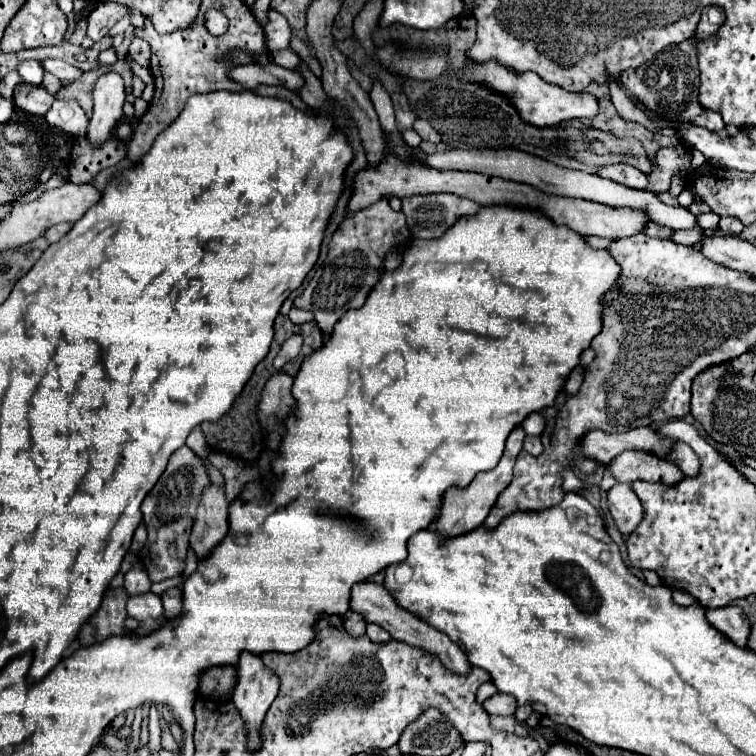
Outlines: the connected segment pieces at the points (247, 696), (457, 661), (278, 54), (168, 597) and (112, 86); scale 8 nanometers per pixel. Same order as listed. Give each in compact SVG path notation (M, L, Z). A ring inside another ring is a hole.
M248 651L240 653L240 659L236 663L236 675L238 681L232 693L232 701L236 703L238 711L246 721L250 749L258 749L260 745L258 727L262 725L268 707L278 695L280 679L274 677L270 669L266 669L258 655L252 655Z
M364 581L364 583L354 585L354 589L352 589L350 595L352 595L350 597L350 609L356 611L356 613L360 613L368 623L376 623L376 625L384 627L396 641L404 641L408 645L414 645L418 649L428 651L430 655L438 657L442 661L442 665L446 669L450 669L452 673L456 673L456 675L466 675L466 673L472 671L472 665L470 665L468 657L462 653L462 649L456 643L450 641L450 637L446 637L446 633L434 629L426 621L418 619L416 615L412 615L410 611L406 611L404 607L400 607L382 585L374 583L374 581Z
M280 49L280 51L272 51L272 61L288 69L298 69L300 57L292 49Z
M178 587L168 589L162 593L162 603L168 619L174 619L176 615L182 613L182 591Z
M116 71L100 75L94 87L94 111L88 123L88 139L96 147L112 137L116 123L124 117L122 105L126 101L124 79Z

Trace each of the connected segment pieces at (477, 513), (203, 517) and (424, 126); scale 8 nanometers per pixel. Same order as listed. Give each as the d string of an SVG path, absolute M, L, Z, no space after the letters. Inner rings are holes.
M510 433L508 439L506 439L506 449L504 449L504 455L500 459L500 463L492 469L492 471L486 471L486 473L478 473L470 485L466 487L458 487L458 485L452 485L446 493L444 493L444 499L442 499L442 505L440 505L440 517L436 521L436 531L442 533L442 535L462 535L462 533L468 533L476 527L480 527L484 523L484 519L488 517L490 509L494 507L498 495L510 485L512 481L512 467L514 467L514 461L516 461L516 455L522 451L522 441L524 441L526 433Z
M212 483L210 489L204 489L190 537L190 547L194 549L198 561L204 561L226 537L228 507L230 505L224 499L224 491L218 485Z
M416 121L416 125L414 125L414 129L418 131L418 135L424 139L424 141L438 141L436 139L436 133L434 133L434 129L428 125L428 123L424 123L424 121Z

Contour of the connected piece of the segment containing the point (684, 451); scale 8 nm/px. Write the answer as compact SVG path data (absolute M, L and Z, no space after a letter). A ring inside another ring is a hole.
M676 441L666 460L677 465L685 476L698 474L700 461L691 447L682 441Z

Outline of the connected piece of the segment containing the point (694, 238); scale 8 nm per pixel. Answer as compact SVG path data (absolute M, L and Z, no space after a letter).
M690 229L690 231L674 231L672 233L672 237L670 237L672 241L676 241L676 243L684 243L684 245L694 245L694 243L698 243L698 229Z

